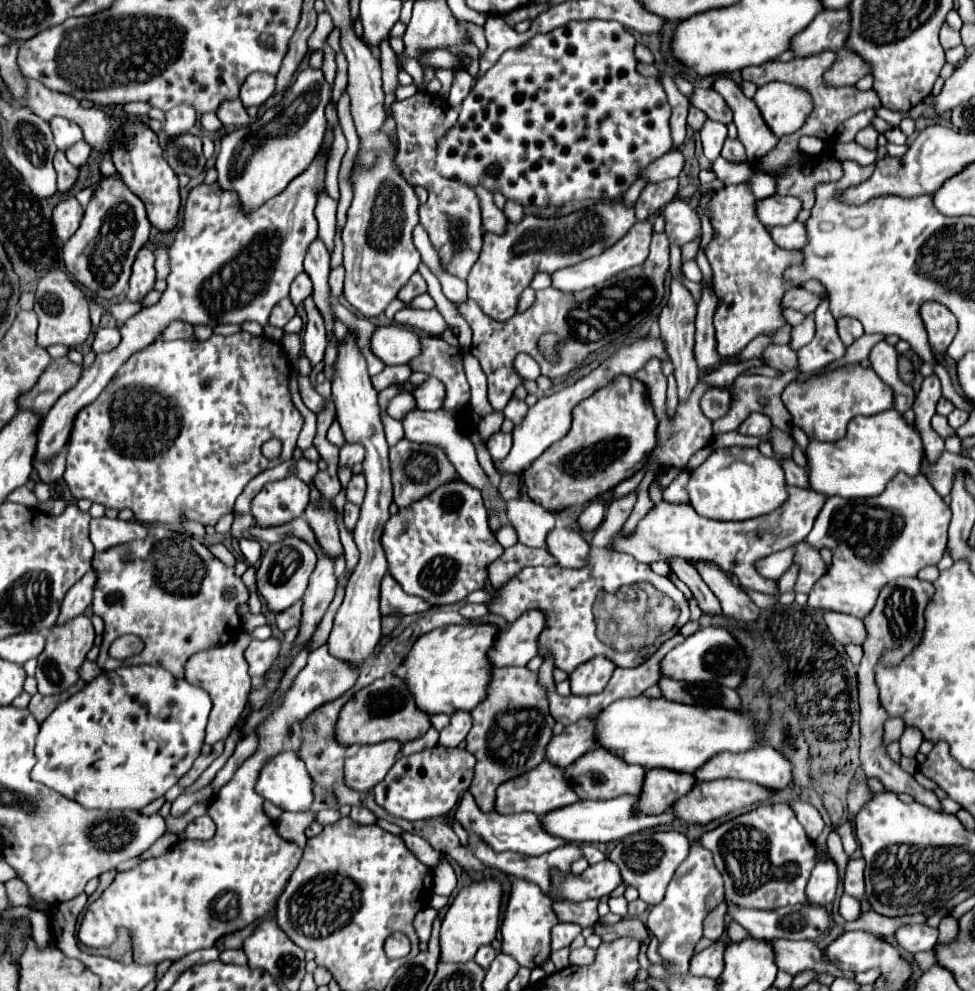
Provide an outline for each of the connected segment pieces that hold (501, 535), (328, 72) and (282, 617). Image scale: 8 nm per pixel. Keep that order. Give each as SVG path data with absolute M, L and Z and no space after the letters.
M502 526L500 530L498 530L498 534L496 534L496 540L504 546L504 548L510 548L510 546L514 546L518 540L516 540L516 532L510 528L510 526Z
M324 42L324 64L322 64L322 70L324 70L324 76L326 76L326 82L328 84L334 84L334 78L336 78L336 52L330 48L328 42Z
M296 602L292 604L288 610L282 610L280 614L276 614L276 624L280 630L288 630L292 626L298 626L300 624L300 608L302 608L302 602Z

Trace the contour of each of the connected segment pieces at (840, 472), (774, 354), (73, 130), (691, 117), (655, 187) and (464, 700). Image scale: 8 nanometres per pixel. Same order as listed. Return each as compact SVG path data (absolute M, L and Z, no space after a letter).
M896 410L878 412L874 416L856 416L848 424L844 438L836 442L810 440L806 446L806 466L810 488L824 496L868 498L882 494L890 478L900 470L908 476L920 474L924 456L920 434Z
M768 346L764 352L764 360L768 362L768 366L778 368L782 372L798 370L798 356L790 346Z
M52 118L50 128L54 134L54 144L60 152L66 152L72 144L76 144L78 140L84 138L80 126L76 126L74 122L70 122L66 118Z
M694 106L690 108L690 114L688 114L688 126L692 128L692 130L702 130L702 126L704 126L704 122L708 120L708 116L702 112L702 110L696 110Z
M678 178L664 180L660 184L646 184L636 202L636 218L646 220L650 214L668 204L676 196L676 192L678 192Z
M464 624L444 626L422 634L400 664L400 674L410 690L418 710L424 714L450 714L452 710L474 710L486 694L490 682L490 664L486 652L492 648L496 626Z

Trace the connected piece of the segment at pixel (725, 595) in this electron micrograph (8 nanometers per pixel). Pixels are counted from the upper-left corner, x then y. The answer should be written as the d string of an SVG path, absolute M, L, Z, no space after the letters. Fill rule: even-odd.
M696 562L696 568L702 580L720 600L724 616L740 620L744 624L756 624L760 616L760 608L742 592L738 584L734 584L730 578L724 576L720 566L716 566L714 562Z

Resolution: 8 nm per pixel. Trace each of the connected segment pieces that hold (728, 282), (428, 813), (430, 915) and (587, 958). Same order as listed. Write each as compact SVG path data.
M734 186L726 188L728 194L716 194L710 202L712 226L718 234L704 254L714 270L714 290L722 298L714 314L714 328L718 352L722 358L736 358L746 344L758 334L772 334L782 328L786 320L780 314L780 300L790 290L784 280L784 270L804 262L800 250L784 250L774 244L770 230L756 218L756 196L736 194Z
M434 746L412 756L402 756L396 766L386 774L380 786L374 786L376 804L382 806L388 814L404 820L424 820L446 816L468 790L474 774L476 758L468 750Z
M428 906L428 908L424 908L424 910L420 910L416 914L414 928L416 928L416 932L418 932L418 936L420 936L422 942L428 942L430 930L432 930L432 922L434 922L436 916L438 916L438 910L434 910L432 906Z
M582 946L578 950L570 952L570 964L590 964L594 960L594 950L588 946Z

